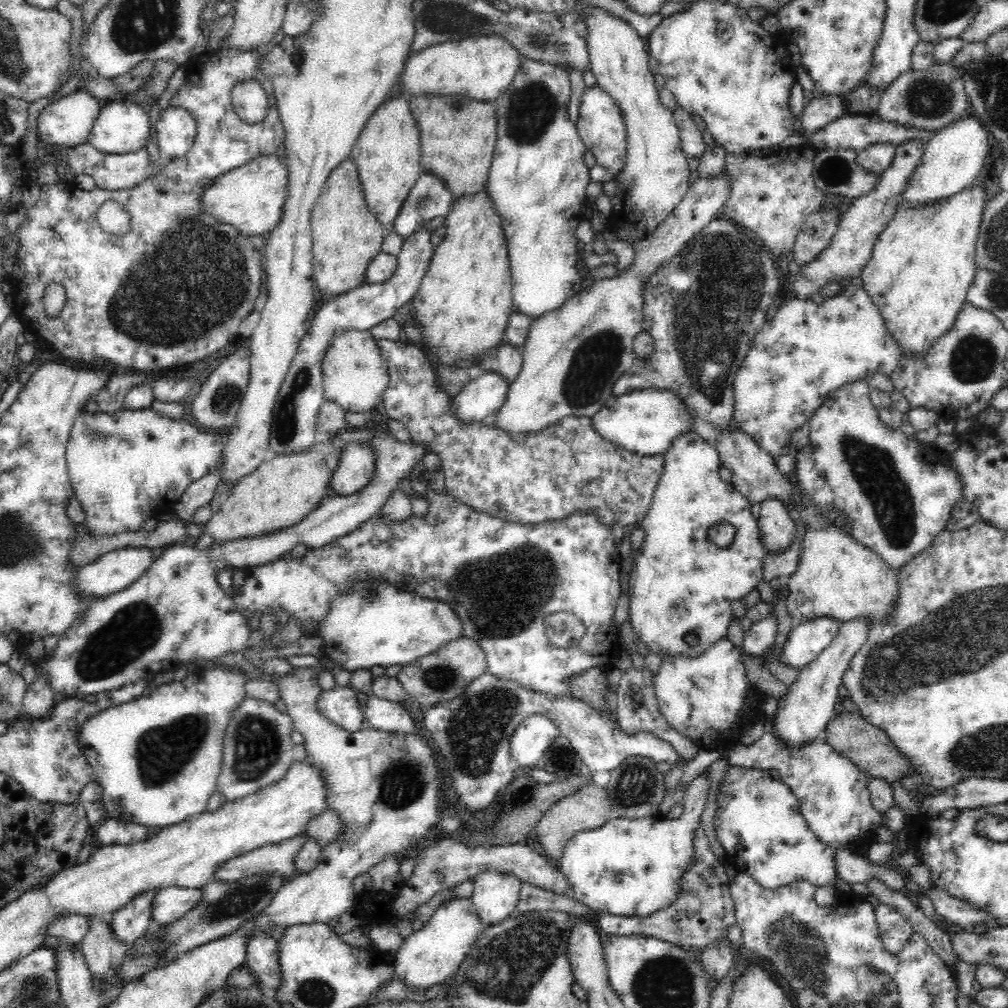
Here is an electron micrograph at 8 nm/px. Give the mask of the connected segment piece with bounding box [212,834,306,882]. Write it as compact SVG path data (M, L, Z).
M302 834L282 841L276 845L264 845L256 850L231 858L214 868L214 880L238 882L247 875L262 874L263 871L273 871L289 880L297 874L294 867L294 856L302 848L306 837Z

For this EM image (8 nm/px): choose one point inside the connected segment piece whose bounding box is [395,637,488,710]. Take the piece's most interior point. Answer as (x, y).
(444, 675)

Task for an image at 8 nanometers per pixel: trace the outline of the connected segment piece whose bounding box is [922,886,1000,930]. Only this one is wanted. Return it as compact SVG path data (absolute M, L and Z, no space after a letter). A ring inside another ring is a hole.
M940 887L922 888L922 891L929 898L929 902L933 904L935 911L960 929L974 928L978 925L986 925L988 930L1000 927L993 914L972 908L966 901L950 896Z

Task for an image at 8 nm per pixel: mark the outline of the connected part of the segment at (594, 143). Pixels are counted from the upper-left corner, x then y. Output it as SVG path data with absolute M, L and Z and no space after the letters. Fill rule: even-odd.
M597 84L584 89L576 128L580 138L584 141L585 148L595 156L595 164L606 168L606 170L612 172L613 178L617 178L624 166L626 127L624 127L624 121L622 120L622 111L618 110L618 105L616 105L614 98Z

